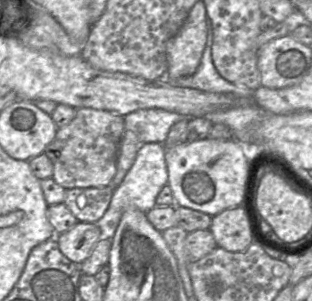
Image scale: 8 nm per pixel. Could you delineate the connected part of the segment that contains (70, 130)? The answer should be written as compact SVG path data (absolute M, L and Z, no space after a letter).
M85 107L76 109L74 119L66 126L57 128L54 140L44 150L53 164L51 178L64 189L106 187L110 185L116 174L119 145L125 131L123 117L106 110Z

